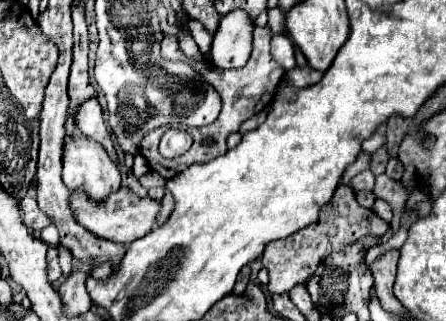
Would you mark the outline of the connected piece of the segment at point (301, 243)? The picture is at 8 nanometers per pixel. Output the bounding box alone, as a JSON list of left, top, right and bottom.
[261,184,389,292]

